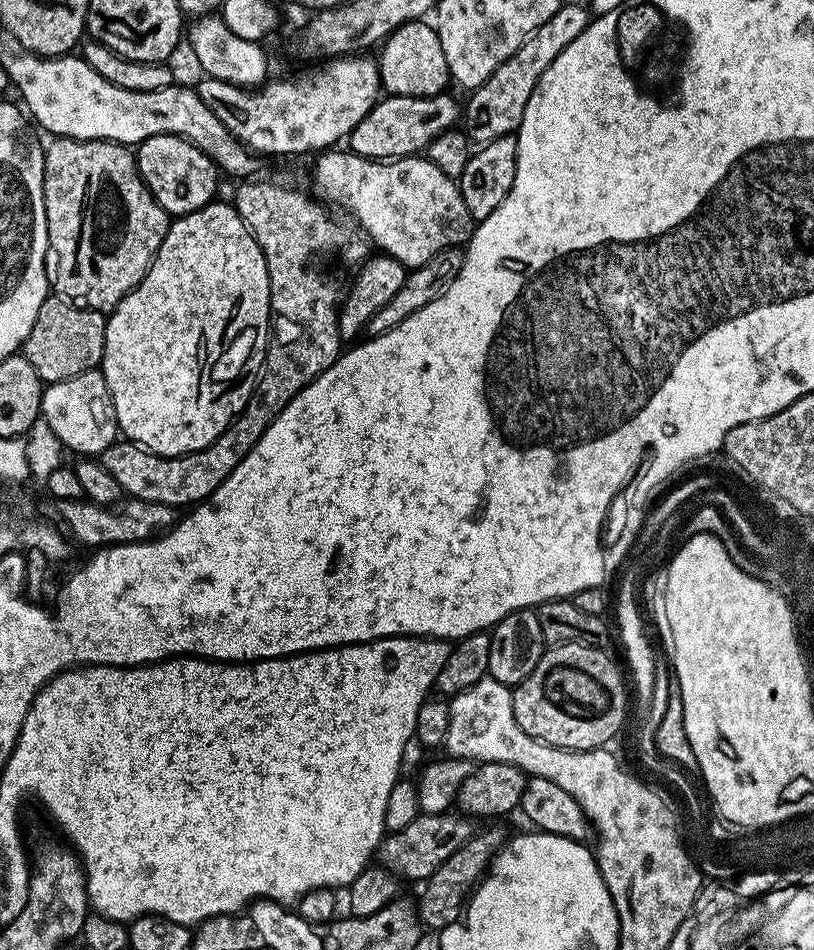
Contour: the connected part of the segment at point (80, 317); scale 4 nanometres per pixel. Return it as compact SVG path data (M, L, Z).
M50 294L38 310L38 318L24 340L22 354L45 382L69 380L101 367L106 342L105 313L80 308L59 294Z

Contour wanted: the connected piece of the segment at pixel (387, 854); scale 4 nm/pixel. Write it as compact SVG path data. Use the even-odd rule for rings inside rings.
M419 814L410 826L406 826L399 832L385 835L384 842L378 849L379 863L405 881L406 879L427 881L428 877L433 876L438 868L474 835L473 821L467 815L452 815L425 816Z

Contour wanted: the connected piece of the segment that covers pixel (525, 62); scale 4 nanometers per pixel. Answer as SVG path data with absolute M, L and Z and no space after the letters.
M565 3L550 22L541 26L513 56L506 58L506 62L502 62L502 66L498 66L498 70L494 70L494 74L490 74L490 78L469 95L472 97L468 100L468 108L466 104L462 114L462 124L469 137L476 142L487 142L513 135L520 127L530 94L534 94L540 85L542 74L546 74L550 62L554 62L554 58L562 54L562 50L570 46L589 23L590 15L582 5Z

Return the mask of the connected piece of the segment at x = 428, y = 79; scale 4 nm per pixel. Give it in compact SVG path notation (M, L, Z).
M424 20L404 23L388 36L380 51L380 83L391 96L439 96L450 84L446 54L442 51L440 36L431 23Z

